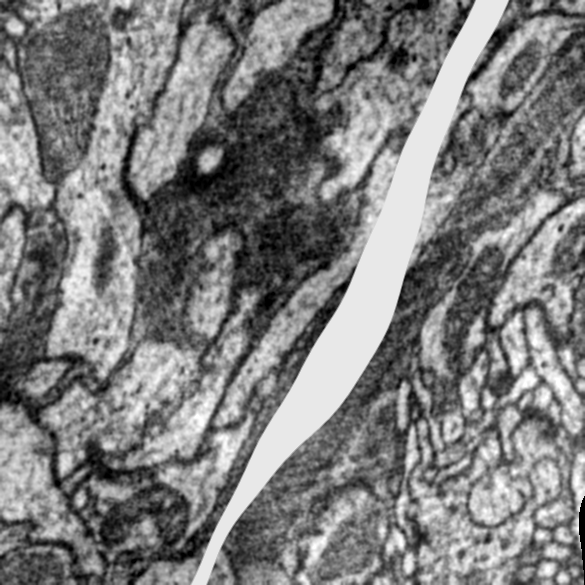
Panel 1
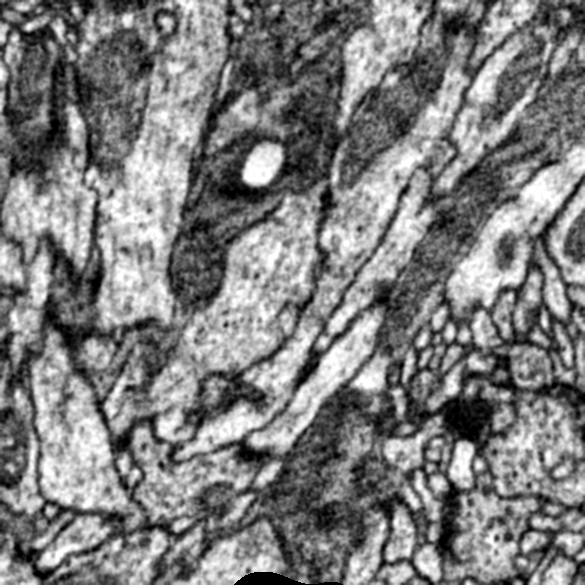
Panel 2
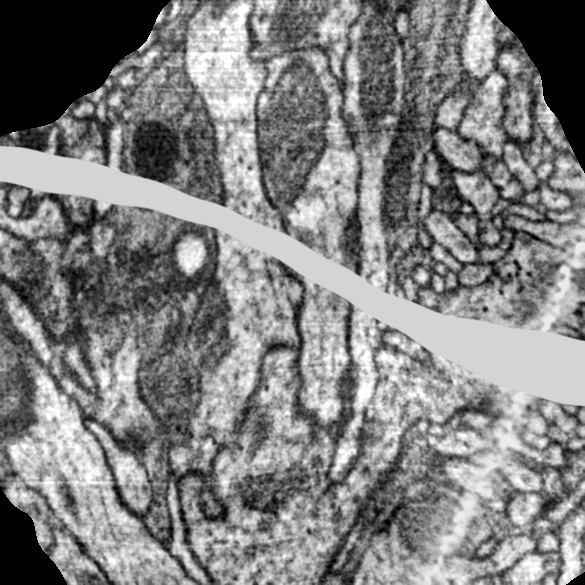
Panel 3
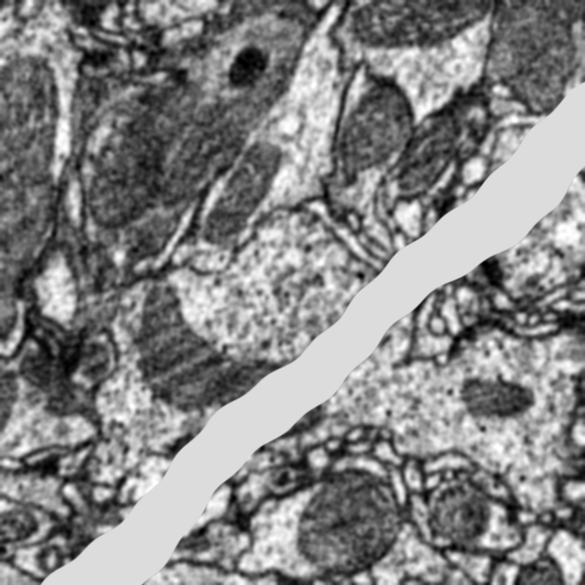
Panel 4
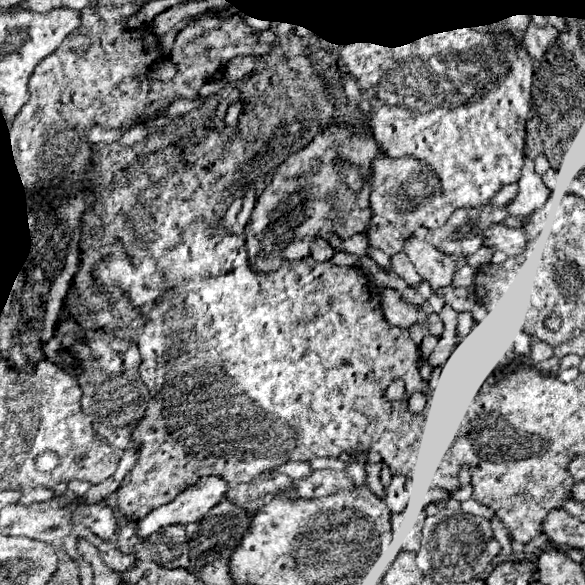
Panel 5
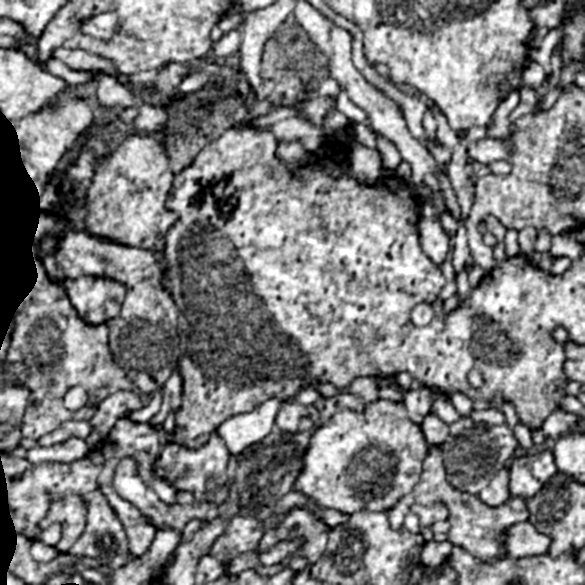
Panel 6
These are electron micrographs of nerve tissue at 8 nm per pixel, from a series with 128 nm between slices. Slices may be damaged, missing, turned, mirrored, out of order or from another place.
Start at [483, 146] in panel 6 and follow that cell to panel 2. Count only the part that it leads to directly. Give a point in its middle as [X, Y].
[554, 288]

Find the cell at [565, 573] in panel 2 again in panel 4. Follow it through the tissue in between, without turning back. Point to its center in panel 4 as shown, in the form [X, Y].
[569, 550]

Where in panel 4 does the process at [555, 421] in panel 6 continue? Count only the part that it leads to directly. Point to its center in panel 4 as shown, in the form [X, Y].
[575, 492]

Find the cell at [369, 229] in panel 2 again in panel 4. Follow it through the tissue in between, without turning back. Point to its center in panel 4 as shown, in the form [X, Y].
[373, 132]

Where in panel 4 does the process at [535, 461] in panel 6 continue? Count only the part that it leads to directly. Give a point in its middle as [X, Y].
[505, 577]

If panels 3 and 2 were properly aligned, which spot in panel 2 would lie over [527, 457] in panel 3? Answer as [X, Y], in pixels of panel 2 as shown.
[438, 517]

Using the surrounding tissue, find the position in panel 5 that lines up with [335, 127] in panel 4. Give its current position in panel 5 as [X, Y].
[373, 181]

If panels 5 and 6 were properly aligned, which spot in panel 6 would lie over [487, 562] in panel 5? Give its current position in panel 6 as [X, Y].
[508, 470]

